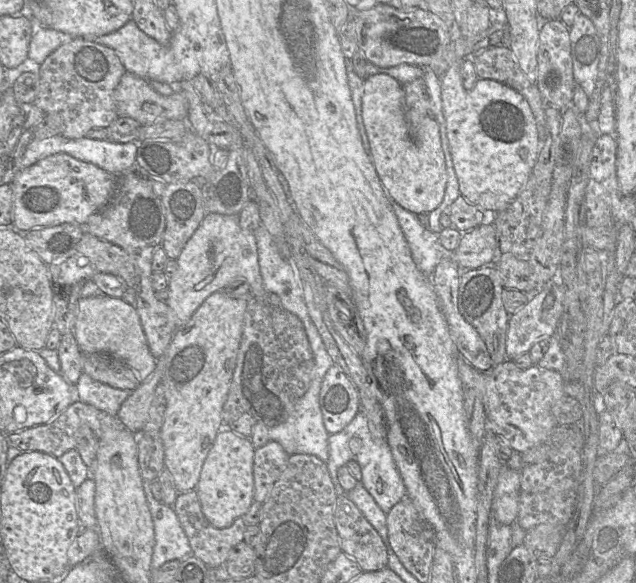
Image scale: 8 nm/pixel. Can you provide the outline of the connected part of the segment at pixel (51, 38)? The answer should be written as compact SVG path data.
M36 26L29 43L28 61L32 65L30 70L37 71L48 55L73 38L75 37L70 34L49 27Z

